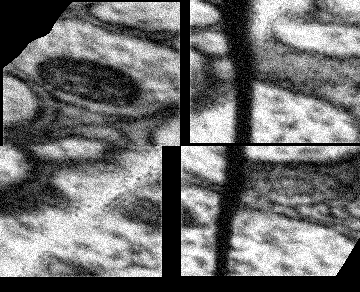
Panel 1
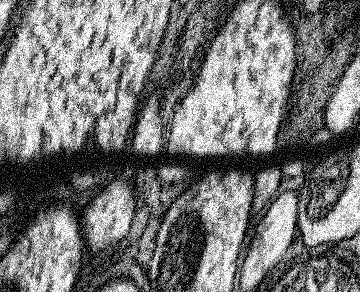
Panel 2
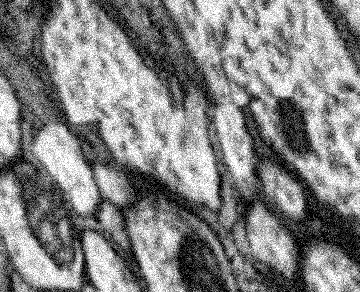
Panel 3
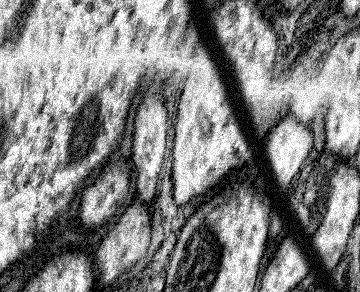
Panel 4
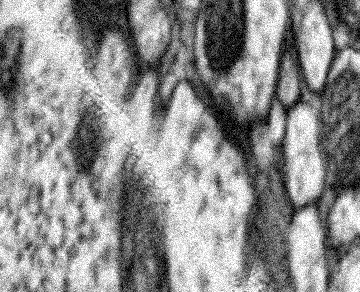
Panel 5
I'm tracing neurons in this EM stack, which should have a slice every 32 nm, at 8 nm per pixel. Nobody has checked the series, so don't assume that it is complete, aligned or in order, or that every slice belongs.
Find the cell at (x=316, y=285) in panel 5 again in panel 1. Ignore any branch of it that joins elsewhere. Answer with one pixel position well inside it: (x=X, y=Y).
(x=334, y=40)

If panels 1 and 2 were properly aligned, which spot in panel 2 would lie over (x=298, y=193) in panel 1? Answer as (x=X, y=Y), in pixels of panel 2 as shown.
(x=196, y=8)

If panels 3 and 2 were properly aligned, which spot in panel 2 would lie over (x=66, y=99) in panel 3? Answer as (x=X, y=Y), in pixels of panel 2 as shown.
(x=276, y=114)

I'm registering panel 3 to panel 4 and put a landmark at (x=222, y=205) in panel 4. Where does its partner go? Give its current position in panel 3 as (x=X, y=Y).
(x=170, y=216)

